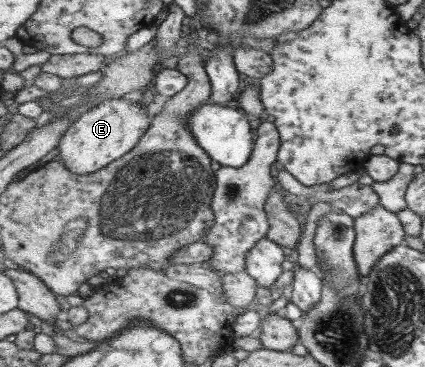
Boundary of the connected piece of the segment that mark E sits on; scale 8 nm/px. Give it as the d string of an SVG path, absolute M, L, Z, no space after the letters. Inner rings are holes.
M121 97L92 107L76 118L57 146L61 160L74 174L92 174L106 168L139 144L153 120L149 112L150 108L139 104L139 100Z

